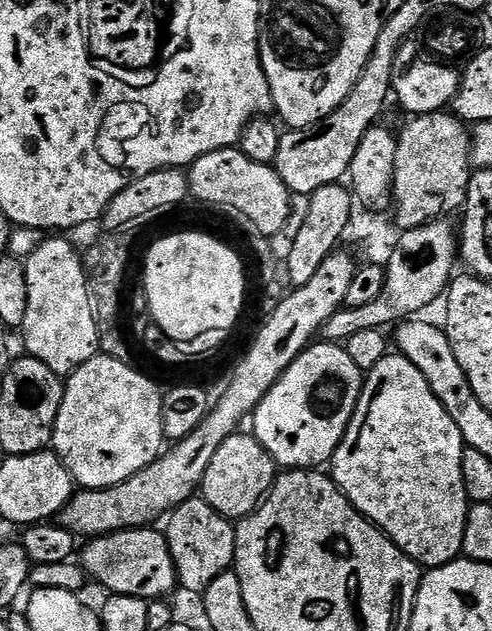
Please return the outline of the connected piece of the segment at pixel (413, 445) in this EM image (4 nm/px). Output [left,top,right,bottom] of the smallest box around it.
[332,351,471,569]

